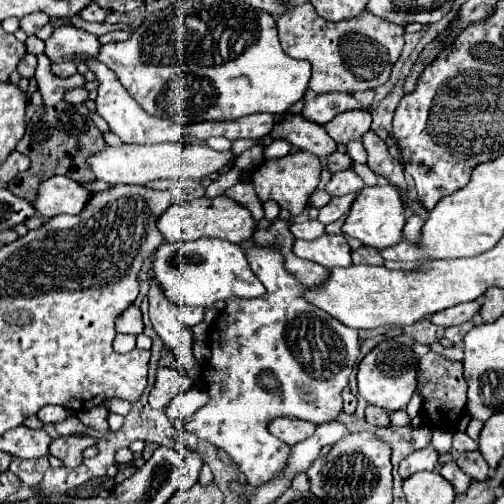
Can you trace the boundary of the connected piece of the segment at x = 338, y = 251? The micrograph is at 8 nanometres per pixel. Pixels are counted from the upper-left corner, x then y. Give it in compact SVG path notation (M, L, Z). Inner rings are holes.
M323 234L311 242L295 240L293 252L303 260L311 260L325 266L327 270L335 266L351 266L351 248L343 234Z

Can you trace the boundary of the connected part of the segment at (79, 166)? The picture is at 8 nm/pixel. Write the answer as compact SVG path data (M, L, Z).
M65 100L51 108L41 106L29 120L27 132L17 144L17 150L31 158L31 166L27 172L23 172L15 180L11 180L7 184L7 188L15 196L33 202L39 184L51 176L63 174L63 176L73 178L75 182L91 182L91 180L95 180L95 176L91 174L91 168L83 164L83 158L87 158L87 154L95 154L95 152L103 150L103 146L105 146L103 134L93 124L89 110L85 106L69 104Z

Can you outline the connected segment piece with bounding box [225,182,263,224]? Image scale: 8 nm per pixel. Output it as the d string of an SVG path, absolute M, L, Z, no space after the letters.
M239 182L239 184L231 186L231 188L227 188L225 196L233 198L235 202L249 208L257 224L263 220L263 206L261 206L261 202L259 202L259 198L257 198L257 194L255 194L255 190L253 190L253 186L249 182Z

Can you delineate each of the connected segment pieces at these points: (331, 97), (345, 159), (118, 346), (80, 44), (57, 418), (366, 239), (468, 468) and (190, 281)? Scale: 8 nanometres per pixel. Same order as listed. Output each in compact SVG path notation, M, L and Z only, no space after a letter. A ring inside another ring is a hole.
M331 92L331 94L317 94L313 100L305 102L301 116L323 126L337 114L341 114L345 110L359 110L359 108L361 108L361 104L353 96Z
M333 152L331 156L327 156L327 170L331 174L339 172L339 170L345 170L351 166L351 158L347 154L341 154L341 152Z
M117 333L113 341L113 348L117 352L129 352L135 348L135 336Z
M59 26L53 30L49 40L45 42L45 54L51 64L71 62L73 56L97 56L101 42L97 36L75 28L75 26Z
M45 406L43 410L39 410L39 420L43 420L43 424L49 424L49 422L53 422L53 424L57 424L57 422L61 422L61 420L65 420L65 418L69 418L73 412L69 410L69 408L65 408L65 406Z
M371 186L371 188L363 188L355 202L351 204L349 216L343 224L343 234L357 238L361 244L365 246L373 246L377 250L383 250L387 246L397 244L403 238L403 226L405 226L405 208L403 208L403 200L401 200L401 192L393 186Z
M463 452L463 454L457 454L455 462L473 480L483 482L489 476L489 466L487 466L485 458L481 456L481 452Z
M199 238L181 244L161 244L151 268L151 276L159 284L163 294L175 304L201 308L209 308L215 302L227 300L231 296L259 298L265 292L265 286L253 274L241 246L217 238Z

